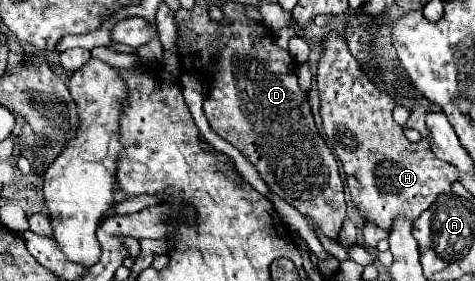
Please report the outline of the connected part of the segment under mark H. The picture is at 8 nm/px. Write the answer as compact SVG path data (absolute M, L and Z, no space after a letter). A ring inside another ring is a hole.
M335 30L323 40L317 64L317 86L329 148L343 164L345 174L357 180L357 184L347 186L359 218L363 218L365 224L375 224L389 232L393 220L401 216L411 222L417 220L441 192L451 190L451 184L459 178L455 166L435 158L429 142L409 142L405 138L401 126L393 120L397 102L359 70L359 64L347 50L345 38Z

